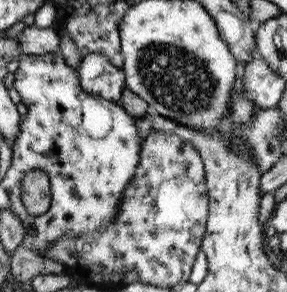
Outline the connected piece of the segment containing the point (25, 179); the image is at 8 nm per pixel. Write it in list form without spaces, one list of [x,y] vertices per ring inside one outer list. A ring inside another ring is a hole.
[[[31,169],[23,173],[19,181],[20,200],[31,216],[43,214],[50,205],[48,176],[40,170]]]

